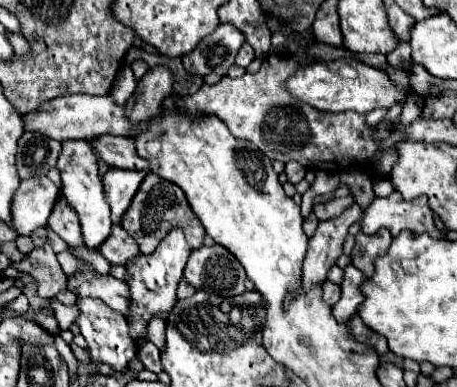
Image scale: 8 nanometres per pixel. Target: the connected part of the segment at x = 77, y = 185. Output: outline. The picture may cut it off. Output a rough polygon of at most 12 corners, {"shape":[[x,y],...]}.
{"shape":[[62,142],[56,168],[62,196],[96,248],[110,236],[96,154]]}

